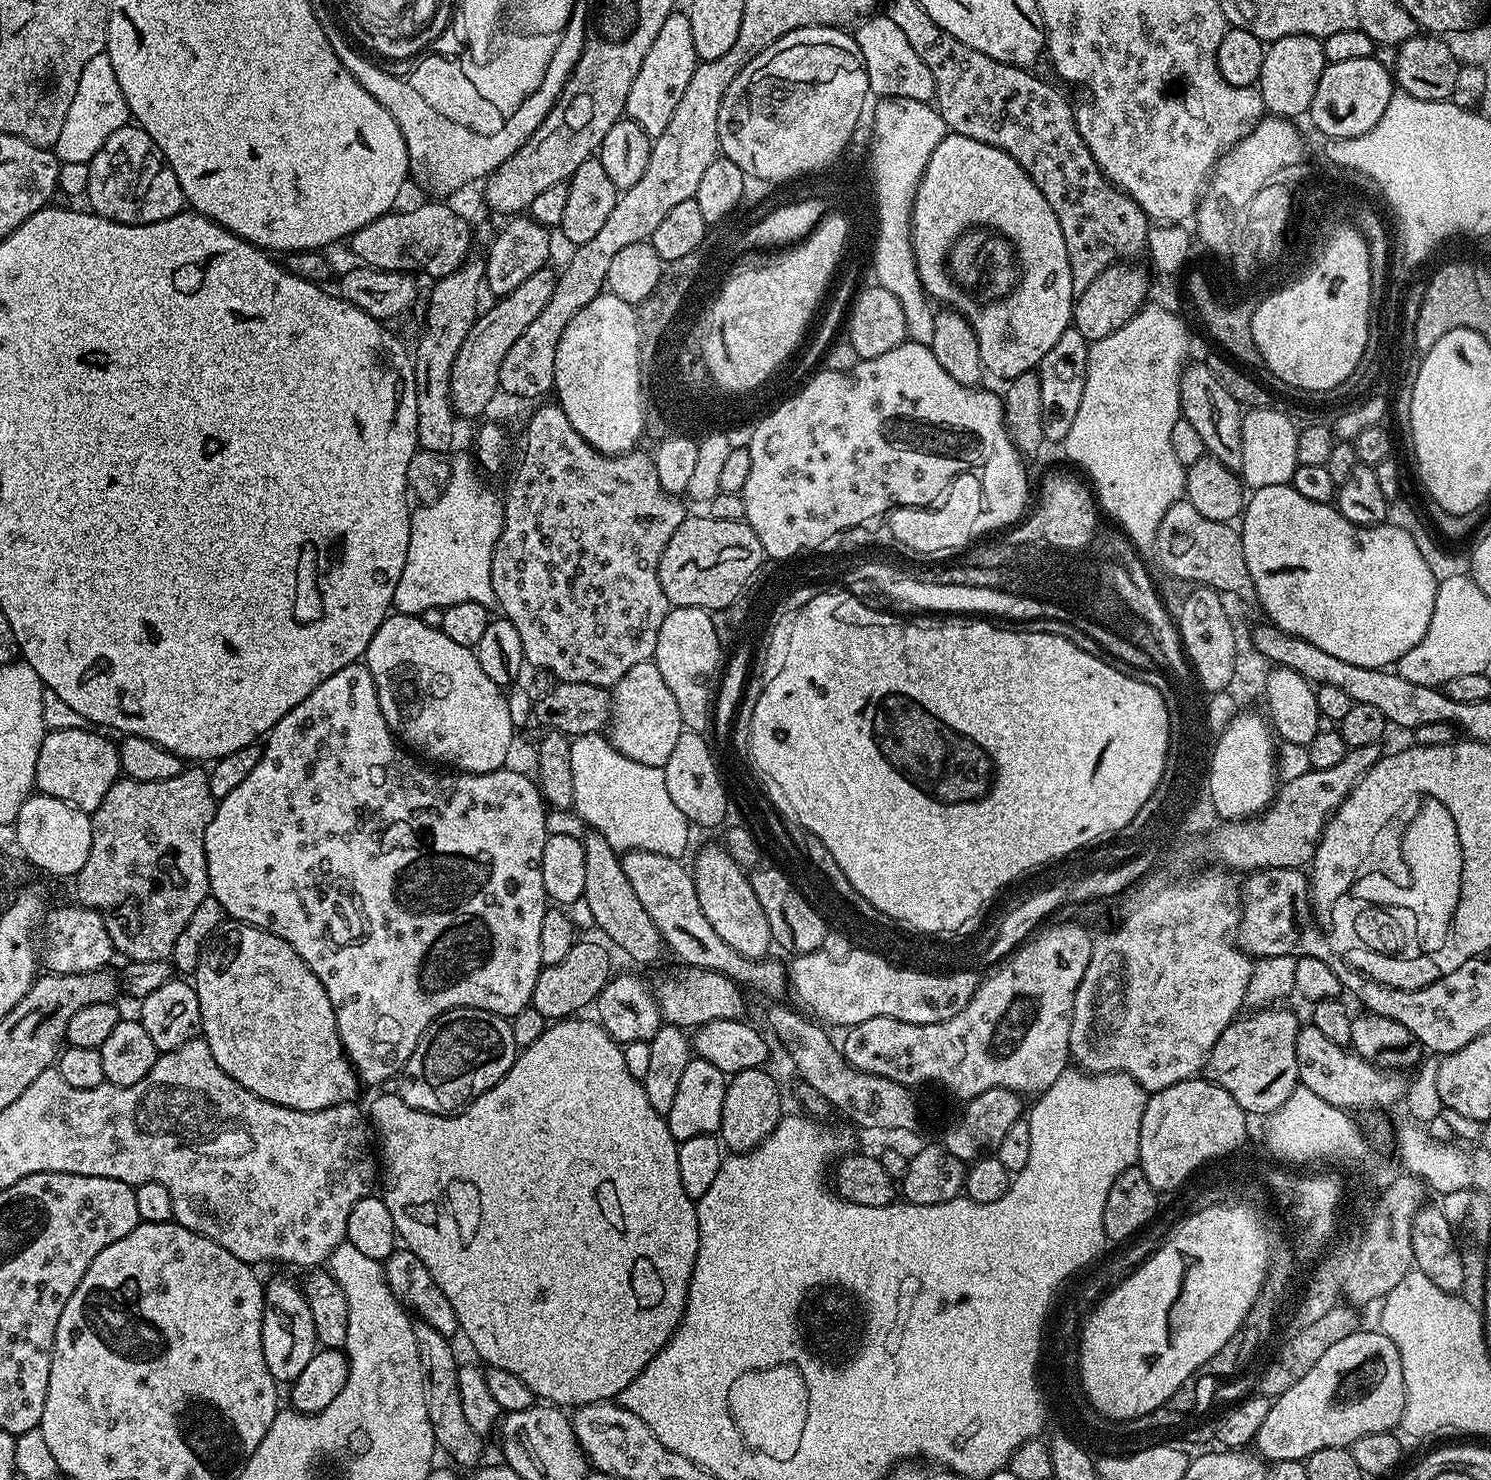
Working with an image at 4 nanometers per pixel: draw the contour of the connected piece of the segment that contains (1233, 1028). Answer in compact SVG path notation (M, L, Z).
M1269 1006L1248 1014L1252 1016L1244 1014L1233 1020L1230 1026L1226 1026L1226 1030L1222 1030L1218 1042L1210 1050L1208 1061L1204 1063L1202 1069L1207 1079L1230 1093L1234 1102L1242 1106L1245 1114L1251 1114L1253 1117L1254 1115L1261 1118L1271 1116L1274 1110L1278 1110L1278 1106L1282 1106L1282 1102L1286 1102L1286 1098L1290 1098L1290 1094L1300 1084L1296 1043L1302 1021L1290 1009L1284 1007L1288 1006Z

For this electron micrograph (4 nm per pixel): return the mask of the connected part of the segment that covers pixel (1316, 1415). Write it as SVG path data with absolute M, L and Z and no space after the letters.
M1357 1330L1342 1342L1334 1342L1290 1390L1272 1400L1254 1448L1268 1462L1303 1462L1318 1450L1348 1448L1366 1434L1393 1431L1403 1413L1404 1379L1398 1346L1379 1330Z

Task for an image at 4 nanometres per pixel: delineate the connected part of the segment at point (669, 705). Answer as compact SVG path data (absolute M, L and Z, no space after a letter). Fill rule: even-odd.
M647 660L638 662L638 666L630 666L630 670L626 670L624 677L611 689L610 695L612 707L606 728L608 743L634 762L663 768L686 729L682 714L678 714L678 702L674 702L674 694L670 694L656 663Z

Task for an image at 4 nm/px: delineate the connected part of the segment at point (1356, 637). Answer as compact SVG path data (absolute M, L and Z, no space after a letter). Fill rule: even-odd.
M1291 483L1278 486L1262 486L1255 489L1247 497L1242 513L1242 519L1238 524L1240 541L1242 542L1242 554L1246 554L1246 570L1250 570L1252 585L1256 591L1258 604L1264 607L1267 623L1281 632L1288 632L1292 636L1300 636L1306 642L1326 650L1326 654L1334 654L1334 658L1342 658L1342 662L1354 662L1354 666L1366 666L1367 668L1387 669L1402 659L1426 634L1430 626L1430 618L1436 609L1436 589L1438 581L1430 572L1429 566L1422 558L1415 546L1414 538L1404 528L1396 528L1390 523L1376 524L1372 528L1359 528L1352 524L1340 513L1340 509L1332 504L1322 502L1310 502L1298 490L1292 488Z

